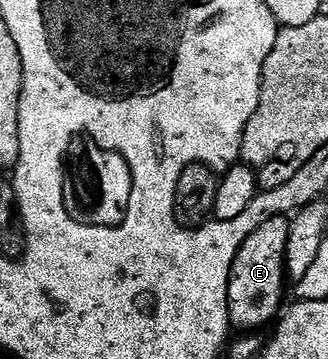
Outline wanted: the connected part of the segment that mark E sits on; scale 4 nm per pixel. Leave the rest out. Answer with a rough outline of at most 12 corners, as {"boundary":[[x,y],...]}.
{"boundary":[[261,219],[228,283],[233,329],[271,325],[285,303],[289,221]]}

